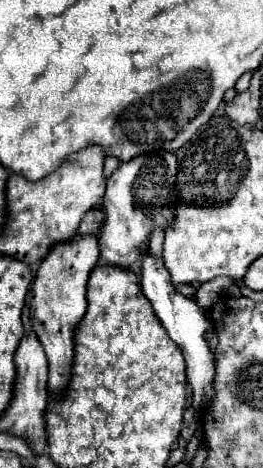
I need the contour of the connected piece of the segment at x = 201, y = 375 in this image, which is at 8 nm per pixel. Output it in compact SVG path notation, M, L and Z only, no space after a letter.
M143 255L141 259L141 289L143 295L151 301L155 315L167 329L169 337L179 345L183 351L185 363L187 363L187 383L193 389L193 407L201 409L213 401L213 377L215 377L215 357L205 341L205 331L211 327L209 313L201 309L193 299L175 293L175 287L171 283L171 275L163 265L161 257Z

